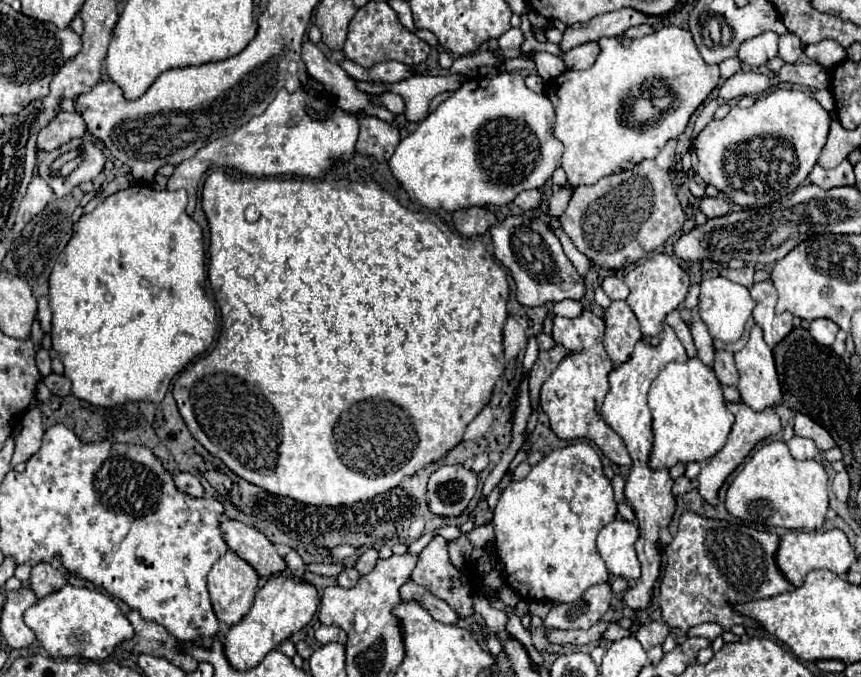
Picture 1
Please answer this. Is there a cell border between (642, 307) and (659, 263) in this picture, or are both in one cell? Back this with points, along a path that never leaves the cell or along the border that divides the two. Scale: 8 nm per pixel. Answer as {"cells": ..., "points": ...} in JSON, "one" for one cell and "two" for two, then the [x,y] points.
{"cells":"one","points":[[639,287]]}

